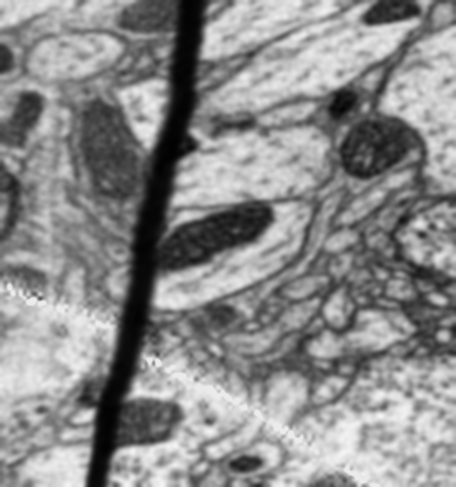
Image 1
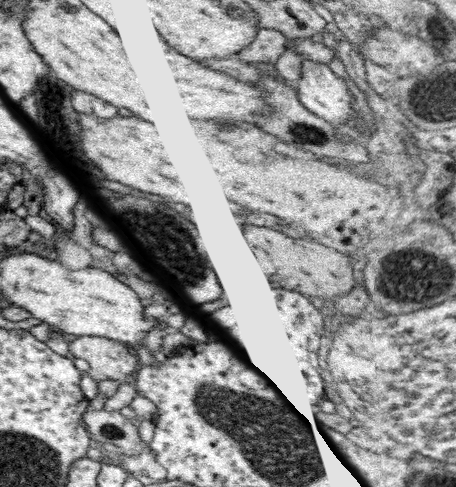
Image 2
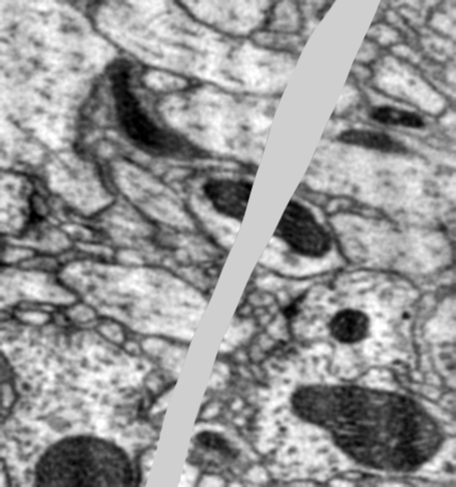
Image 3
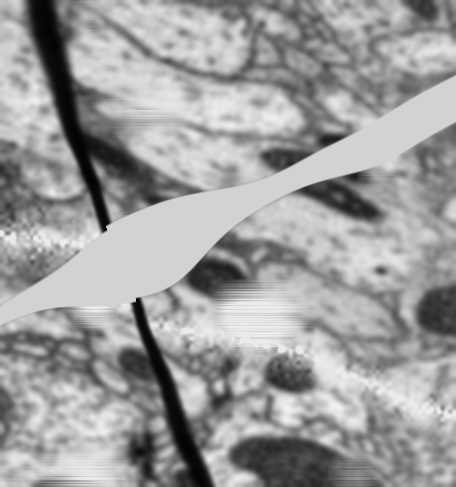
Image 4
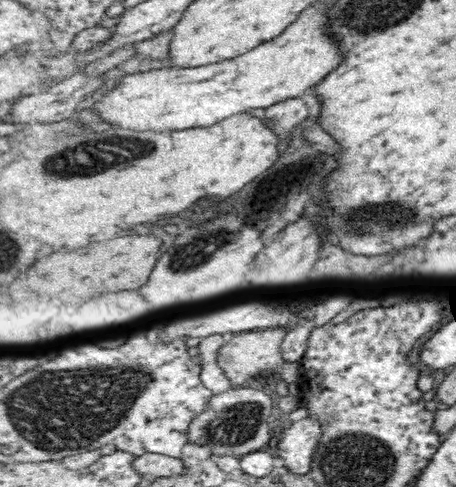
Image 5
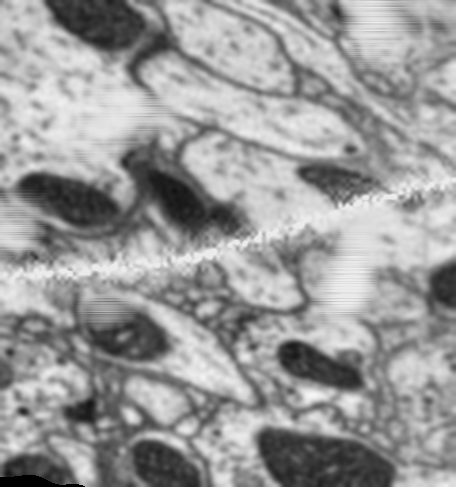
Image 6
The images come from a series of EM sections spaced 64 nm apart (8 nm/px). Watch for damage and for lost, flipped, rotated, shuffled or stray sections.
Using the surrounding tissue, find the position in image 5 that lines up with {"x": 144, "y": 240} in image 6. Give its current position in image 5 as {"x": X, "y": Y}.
{"x": 292, "y": 247}

